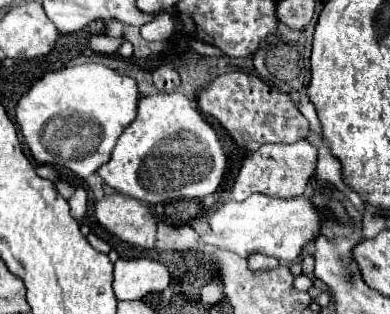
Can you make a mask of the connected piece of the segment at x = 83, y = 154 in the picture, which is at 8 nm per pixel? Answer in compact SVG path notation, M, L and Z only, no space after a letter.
M89 62L60 69L54 73L46 73L42 79L38 79L30 87L30 91L18 101L16 123L20 125L20 131L26 139L26 145L34 161L42 165L68 167L78 177L86 179L110 159L110 153L118 137L128 127L128 123L136 117L136 105L138 105L138 89L132 77L120 75L102 64Z

